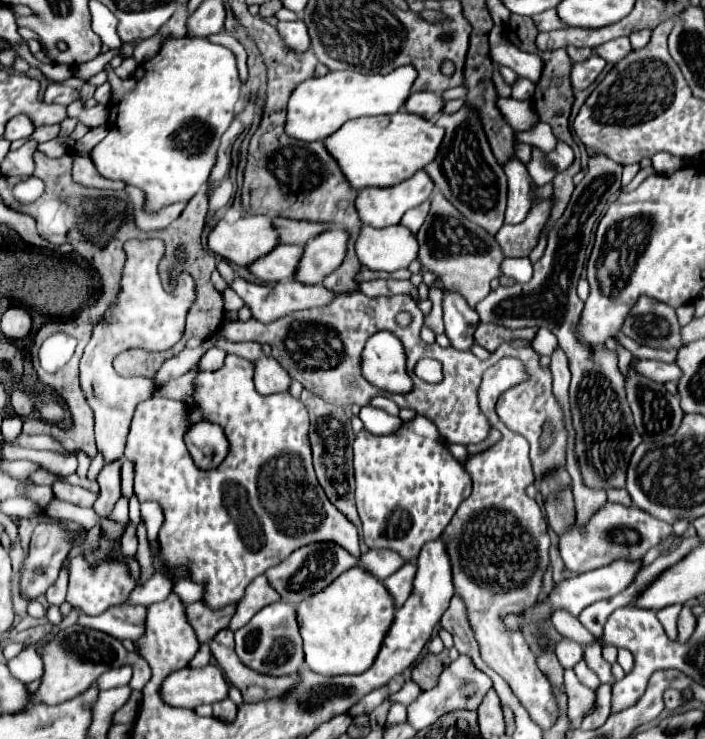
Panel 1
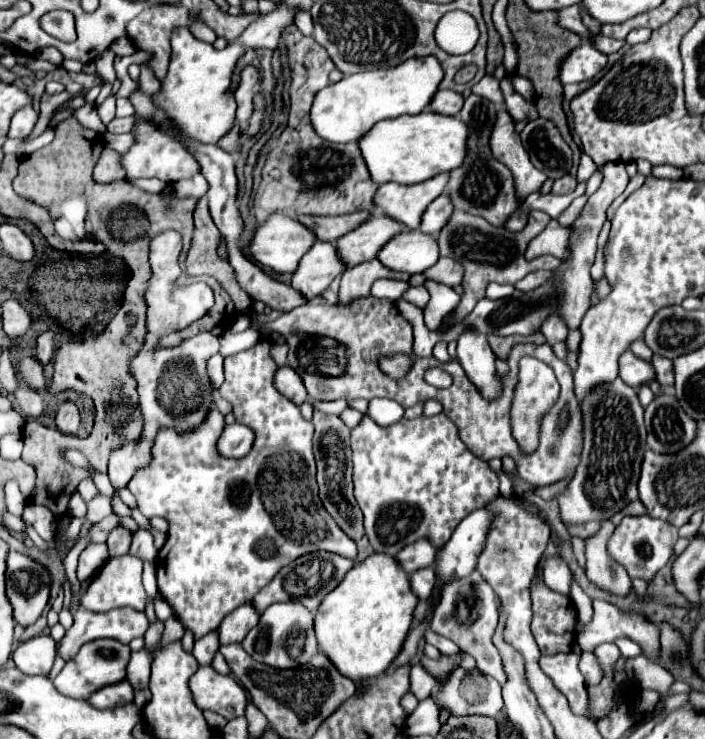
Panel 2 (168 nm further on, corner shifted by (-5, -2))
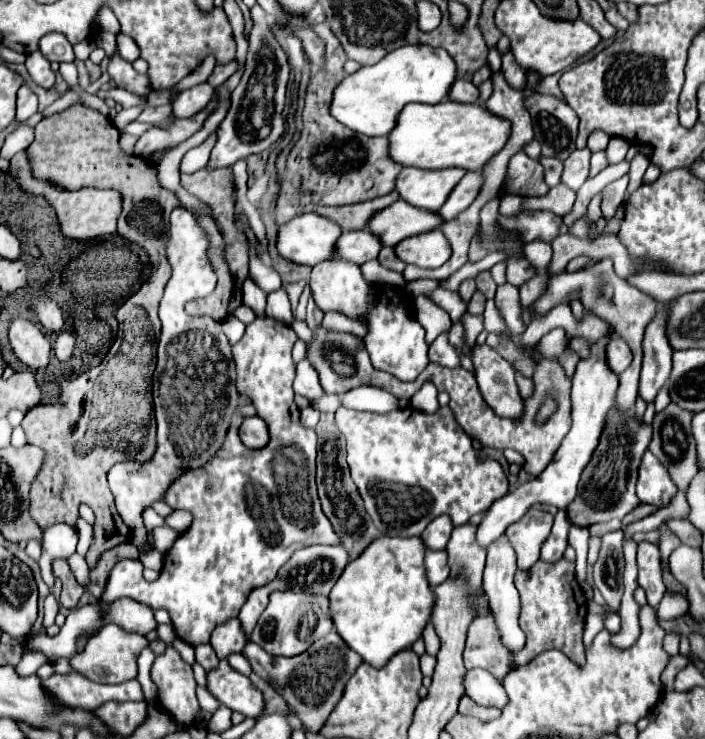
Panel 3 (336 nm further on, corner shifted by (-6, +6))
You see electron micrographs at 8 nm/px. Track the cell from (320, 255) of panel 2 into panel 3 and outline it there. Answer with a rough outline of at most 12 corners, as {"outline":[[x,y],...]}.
{"outline":[[368,230],[344,232],[330,260],[364,264],[380,252]]}

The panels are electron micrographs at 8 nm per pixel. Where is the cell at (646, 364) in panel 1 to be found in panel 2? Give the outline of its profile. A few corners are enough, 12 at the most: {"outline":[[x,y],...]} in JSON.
{"outline":[[631,350],[619,356],[619,378],[637,388],[655,378],[653,366]]}

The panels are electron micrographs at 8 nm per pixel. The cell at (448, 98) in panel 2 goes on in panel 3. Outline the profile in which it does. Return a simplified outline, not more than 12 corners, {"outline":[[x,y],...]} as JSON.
{"outline":[[458,78],[448,98],[454,102],[476,102],[478,88]]}

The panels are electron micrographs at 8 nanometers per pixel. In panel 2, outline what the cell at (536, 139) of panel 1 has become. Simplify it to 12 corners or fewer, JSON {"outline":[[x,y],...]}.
{"outline":[[513,74],[501,80],[505,108],[515,122],[533,120],[537,110],[513,88]]}

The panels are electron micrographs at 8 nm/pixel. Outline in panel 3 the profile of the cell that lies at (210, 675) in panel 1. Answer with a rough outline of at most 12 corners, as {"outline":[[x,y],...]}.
{"outline":[[226,660],[206,672],[208,692],[250,718],[264,708],[262,694]]}

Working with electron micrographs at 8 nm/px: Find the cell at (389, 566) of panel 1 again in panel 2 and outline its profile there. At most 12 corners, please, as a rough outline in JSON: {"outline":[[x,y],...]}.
{"outline":[[427,538],[405,546],[397,558],[413,574],[435,562],[437,550]]}

